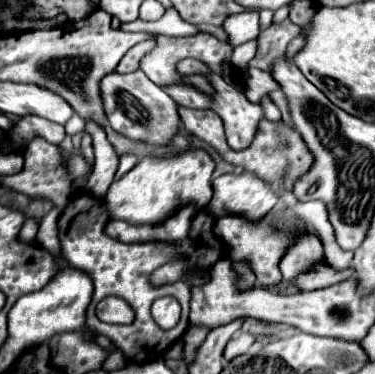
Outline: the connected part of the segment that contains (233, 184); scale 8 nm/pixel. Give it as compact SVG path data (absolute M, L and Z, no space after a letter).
M242 171L240 175L230 173L214 179L214 197L208 207L212 207L220 215L242 215L256 221L262 219L264 213L268 213L276 203L278 203L278 195L272 191L268 183L264 183L264 179L260 179L254 173Z

